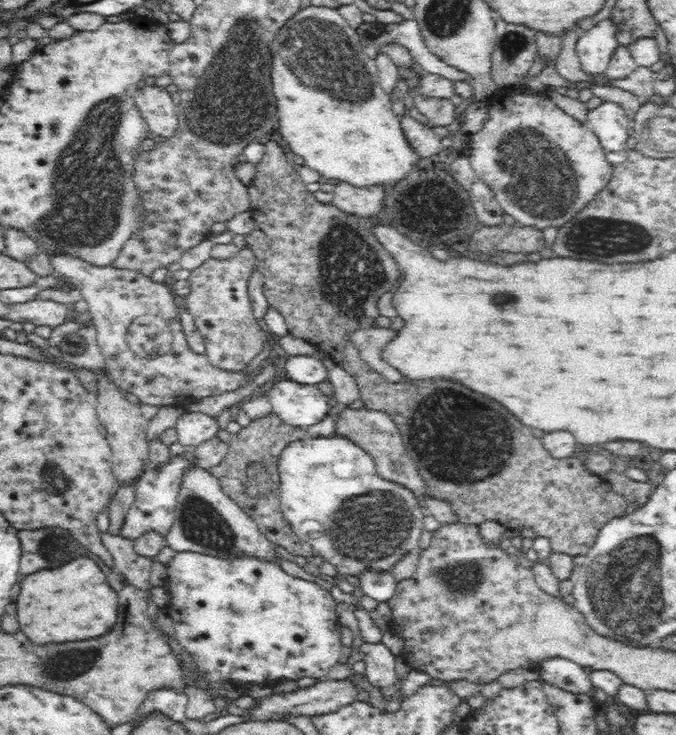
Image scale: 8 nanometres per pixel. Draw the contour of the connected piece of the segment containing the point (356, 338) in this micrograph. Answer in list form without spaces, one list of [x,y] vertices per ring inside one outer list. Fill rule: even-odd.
[[[360,327],[348,332],[348,338],[352,341],[361,360],[370,366],[377,374],[383,376],[383,380],[389,383],[400,383],[406,379],[396,371],[396,368],[385,363],[381,356],[381,349],[386,342],[392,340],[396,331],[391,328]]]

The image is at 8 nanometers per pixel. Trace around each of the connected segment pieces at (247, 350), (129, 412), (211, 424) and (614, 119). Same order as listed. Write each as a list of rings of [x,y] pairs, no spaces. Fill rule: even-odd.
[[[242,244],[232,256],[218,260],[207,258],[198,268],[190,271],[190,292],[181,301],[181,306],[193,316],[203,339],[205,355],[217,368],[231,372],[244,371],[264,348],[268,331],[264,331],[264,324],[260,324],[254,316],[248,294],[256,266],[258,268],[259,260],[254,249]]]
[[[104,371],[97,373],[97,397],[96,412],[100,423],[106,428],[106,438],[113,454],[113,475],[118,484],[130,482],[132,478],[140,475],[147,466],[149,458],[149,442],[147,429],[149,421],[144,417],[140,404],[132,404],[126,400],[124,392],[118,390],[118,386]]]
[[[185,412],[178,420],[175,430],[178,433],[179,443],[187,448],[193,448],[218,437],[220,426],[218,426],[218,418],[199,412],[194,414]]]
[[[602,102],[587,112],[586,125],[599,138],[605,159],[611,165],[619,165],[628,159],[630,119],[624,109],[614,102]]]

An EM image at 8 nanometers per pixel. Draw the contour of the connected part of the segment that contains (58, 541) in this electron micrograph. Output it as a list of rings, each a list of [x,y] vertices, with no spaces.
[[[19,532],[18,540],[21,546],[21,559],[19,564],[20,574],[34,574],[42,568],[54,568],[66,561],[74,560],[78,556],[84,556],[89,550],[80,547],[73,536],[60,536],[60,532]]]

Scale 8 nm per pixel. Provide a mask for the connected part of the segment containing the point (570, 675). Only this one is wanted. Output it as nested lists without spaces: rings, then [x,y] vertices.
[[[548,659],[538,666],[543,682],[548,682],[564,691],[595,698],[595,686],[584,667],[568,659]]]

